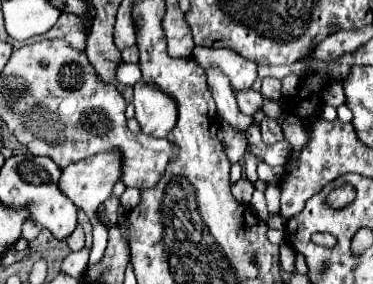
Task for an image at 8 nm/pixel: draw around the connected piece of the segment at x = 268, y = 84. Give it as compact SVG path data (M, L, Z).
M266 77L262 79L262 89L260 93L268 99L278 100L281 96L282 81L274 77Z

